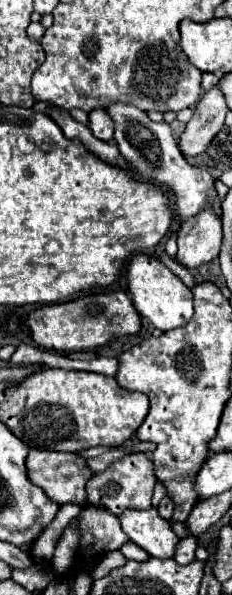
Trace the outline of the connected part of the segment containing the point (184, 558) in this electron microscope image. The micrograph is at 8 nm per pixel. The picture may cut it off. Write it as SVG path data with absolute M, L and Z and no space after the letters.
M189 536L189 538L185 538L185 540L179 542L175 560L179 564L189 564L189 562L195 560L195 550L197 550L197 538L195 536Z

